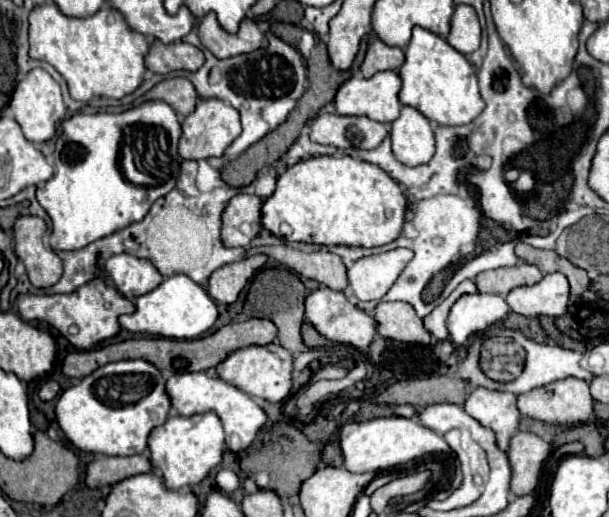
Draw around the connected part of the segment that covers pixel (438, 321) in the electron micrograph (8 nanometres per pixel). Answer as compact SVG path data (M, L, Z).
M462 281L430 315L426 315L426 317L422 319L426 331L434 337L434 341L444 341L444 339L448 339L446 319L448 319L450 307L452 307L464 293L476 293L476 291L478 291L478 289L476 289L474 281Z

